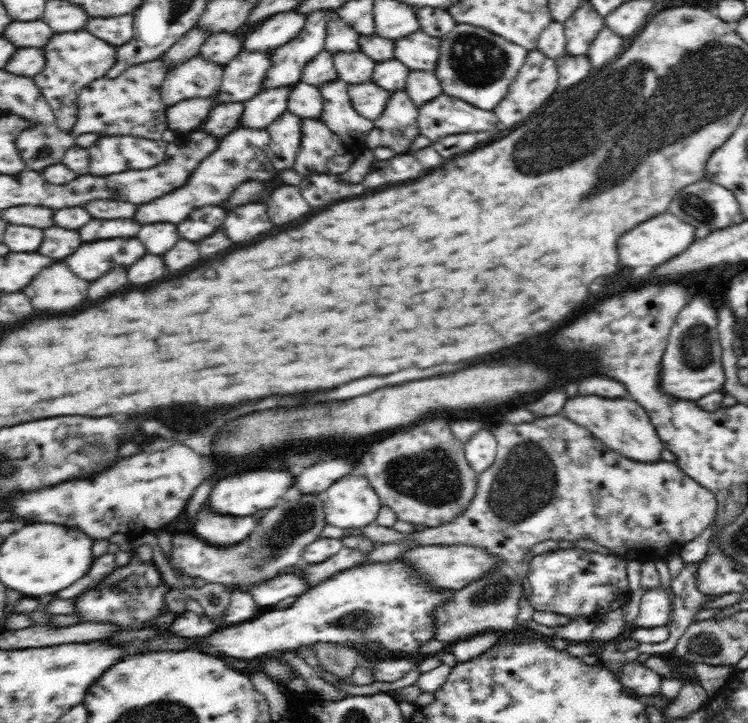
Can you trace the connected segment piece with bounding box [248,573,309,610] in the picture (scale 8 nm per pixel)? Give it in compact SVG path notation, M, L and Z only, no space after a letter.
M284 573L278 575L272 580L266 580L262 584L256 584L252 588L248 588L250 594L256 605L261 610L274 608L275 605L290 597L300 597L305 594L309 588L306 579L298 573Z

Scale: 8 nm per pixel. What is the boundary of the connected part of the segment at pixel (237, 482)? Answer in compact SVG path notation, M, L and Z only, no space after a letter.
M254 470L254 472L242 472L238 476L220 480L212 494L210 504L220 514L232 514L232 516L248 516L264 508L272 508L282 500L282 496L292 488L294 476L284 470Z

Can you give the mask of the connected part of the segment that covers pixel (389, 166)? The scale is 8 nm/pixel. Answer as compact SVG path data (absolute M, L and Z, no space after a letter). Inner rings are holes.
M408 154L394 156L392 160L376 160L372 166L372 172L364 178L366 188L380 188L396 182L406 182L412 178L418 178L424 172L422 164Z

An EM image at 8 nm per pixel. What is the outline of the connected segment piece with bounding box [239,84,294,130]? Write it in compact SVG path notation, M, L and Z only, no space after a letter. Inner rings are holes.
M294 84L261 90L254 98L243 102L243 114L240 127L264 130L274 120L287 112L287 100Z

